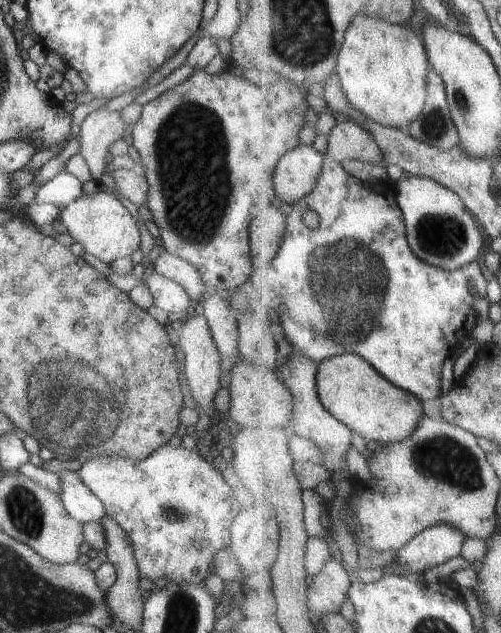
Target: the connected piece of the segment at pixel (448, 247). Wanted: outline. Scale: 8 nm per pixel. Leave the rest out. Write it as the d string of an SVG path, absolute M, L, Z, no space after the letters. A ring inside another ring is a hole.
M402 176L396 183L396 201L404 213L408 242L422 260L446 270L479 260L484 250L484 236L477 218L452 189L426 177Z

